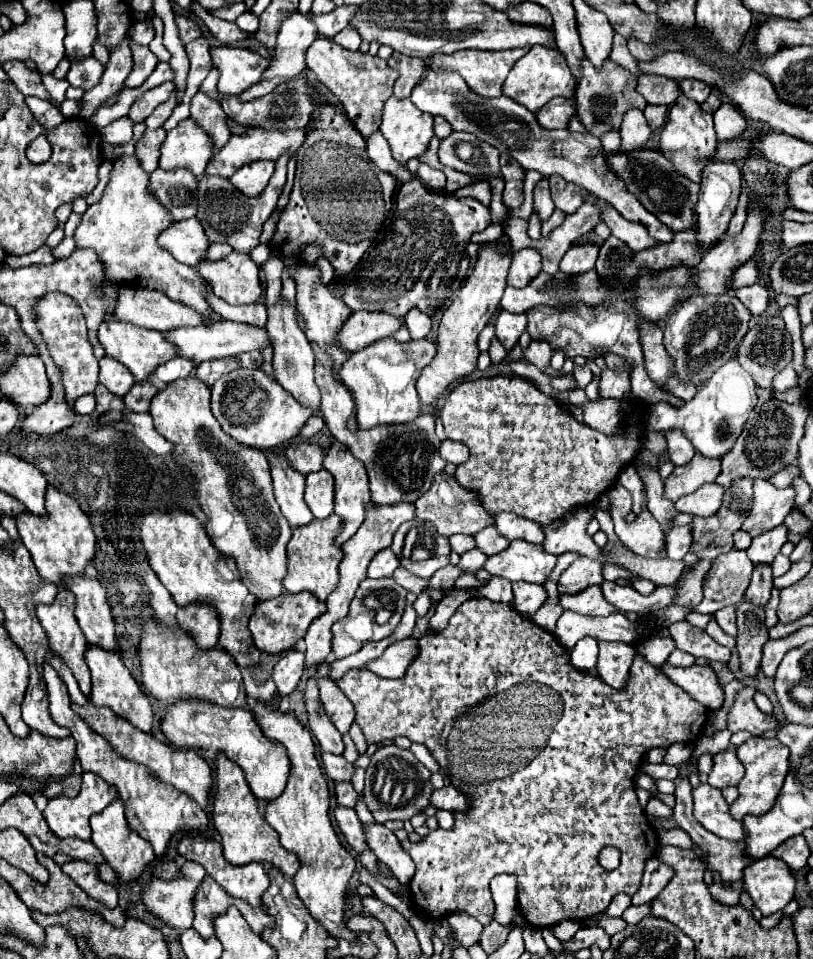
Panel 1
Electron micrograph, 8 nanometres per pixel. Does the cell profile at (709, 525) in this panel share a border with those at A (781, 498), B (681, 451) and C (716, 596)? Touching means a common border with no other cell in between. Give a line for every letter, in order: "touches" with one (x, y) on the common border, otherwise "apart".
A: touches (751, 505)
B: apart
C: touches (723, 553)

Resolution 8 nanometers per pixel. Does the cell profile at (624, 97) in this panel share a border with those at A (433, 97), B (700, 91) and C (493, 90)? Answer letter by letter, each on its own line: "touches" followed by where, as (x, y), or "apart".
A: touches (592, 134)
B: apart
C: apart

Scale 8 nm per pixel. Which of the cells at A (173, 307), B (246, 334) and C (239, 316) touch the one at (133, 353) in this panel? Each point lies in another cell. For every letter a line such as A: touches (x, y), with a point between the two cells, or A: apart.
A: touches (136, 324)
B: touches (172, 342)
C: apart

